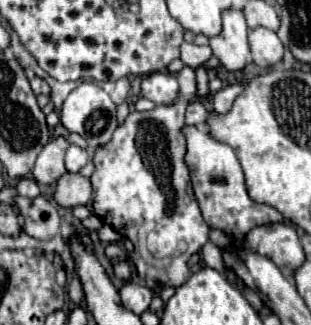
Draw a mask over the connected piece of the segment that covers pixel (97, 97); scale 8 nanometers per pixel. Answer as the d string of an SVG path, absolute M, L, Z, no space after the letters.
M84 81L80 83L64 101L62 111L60 111L60 121L70 133L78 133L88 141L90 149L96 149L100 145L110 143L114 129L118 127L116 119L116 105L110 99L110 95L94 81Z

